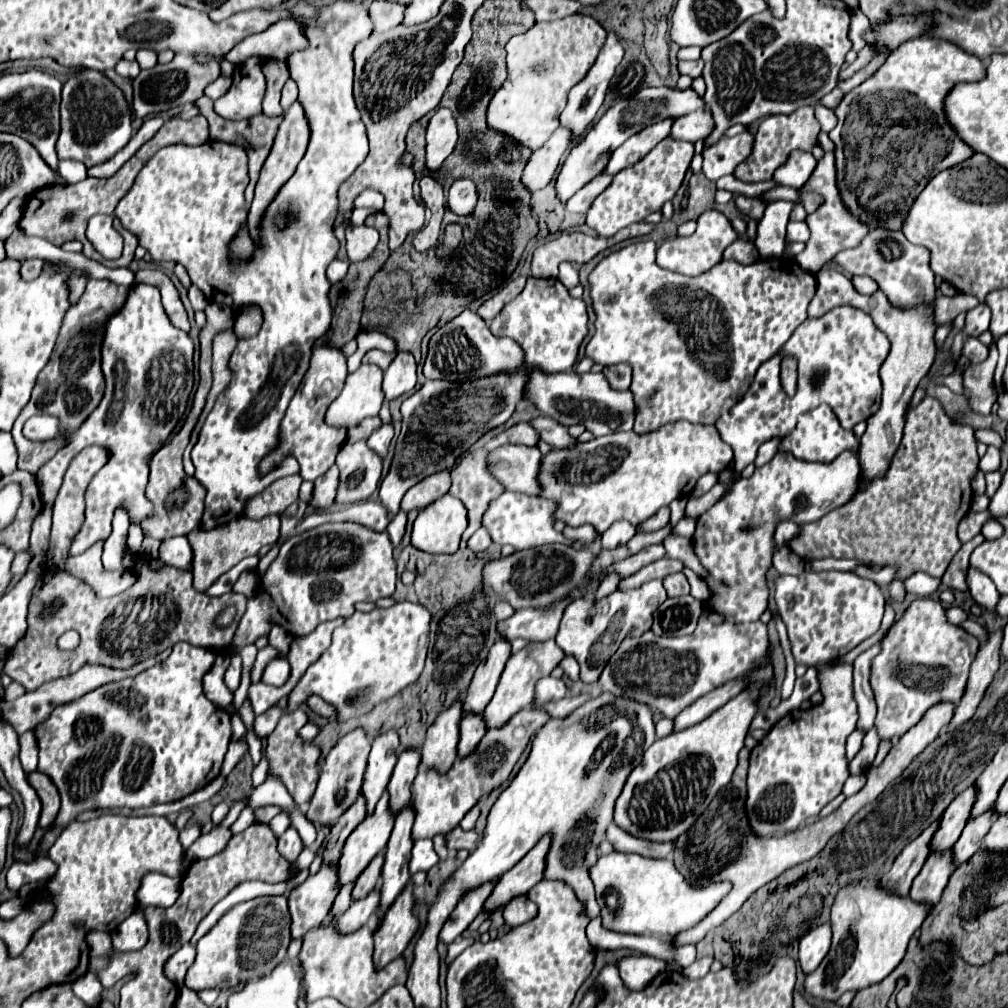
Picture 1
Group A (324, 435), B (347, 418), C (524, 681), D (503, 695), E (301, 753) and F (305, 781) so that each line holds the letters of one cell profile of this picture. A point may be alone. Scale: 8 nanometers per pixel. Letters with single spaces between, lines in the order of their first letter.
A
B
C D
E F

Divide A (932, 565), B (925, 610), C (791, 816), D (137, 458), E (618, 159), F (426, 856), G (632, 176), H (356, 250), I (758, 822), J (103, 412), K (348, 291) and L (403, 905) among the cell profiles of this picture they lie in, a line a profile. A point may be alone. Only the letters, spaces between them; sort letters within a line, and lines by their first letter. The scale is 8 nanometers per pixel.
A
B
C I
D J
E
F
G
H
K
L

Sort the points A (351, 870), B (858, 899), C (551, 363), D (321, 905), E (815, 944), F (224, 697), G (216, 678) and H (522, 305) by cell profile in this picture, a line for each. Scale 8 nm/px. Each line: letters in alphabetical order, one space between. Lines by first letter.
A
B
C H
D
E
F G

